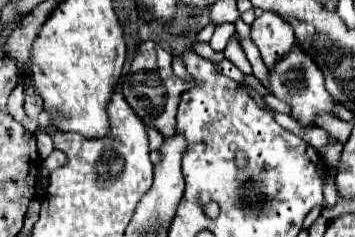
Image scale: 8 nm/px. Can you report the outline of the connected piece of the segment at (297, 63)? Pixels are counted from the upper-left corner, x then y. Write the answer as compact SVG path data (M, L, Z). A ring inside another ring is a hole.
M288 51L282 59L276 61L274 69L268 71L268 81L272 95L280 101L286 101L292 107L290 117L298 121L302 127L316 127L318 113L336 115L336 101L324 87L324 75L306 51Z

